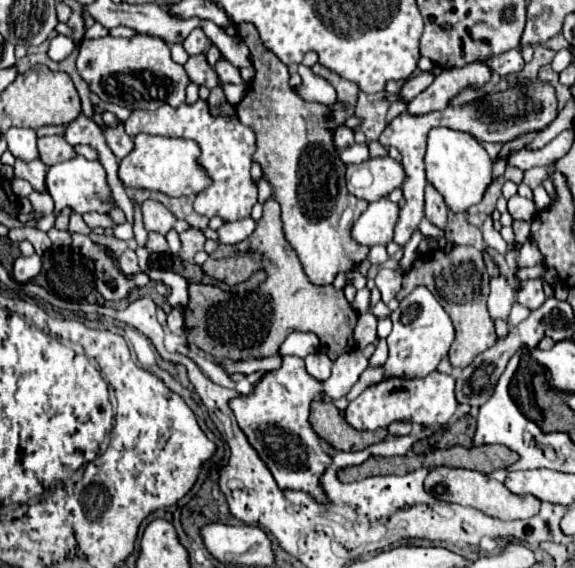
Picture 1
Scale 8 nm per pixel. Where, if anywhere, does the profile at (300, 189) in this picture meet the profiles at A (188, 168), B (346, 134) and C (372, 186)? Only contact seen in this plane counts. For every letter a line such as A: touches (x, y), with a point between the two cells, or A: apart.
A: apart
B: touches (333, 133)
C: touches (348, 190)

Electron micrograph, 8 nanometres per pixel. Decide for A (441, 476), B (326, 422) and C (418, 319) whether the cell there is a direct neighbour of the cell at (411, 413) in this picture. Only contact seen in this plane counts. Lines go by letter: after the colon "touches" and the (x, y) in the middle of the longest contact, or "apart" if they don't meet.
A: apart
B: touches (360, 429)
C: touches (410, 378)

